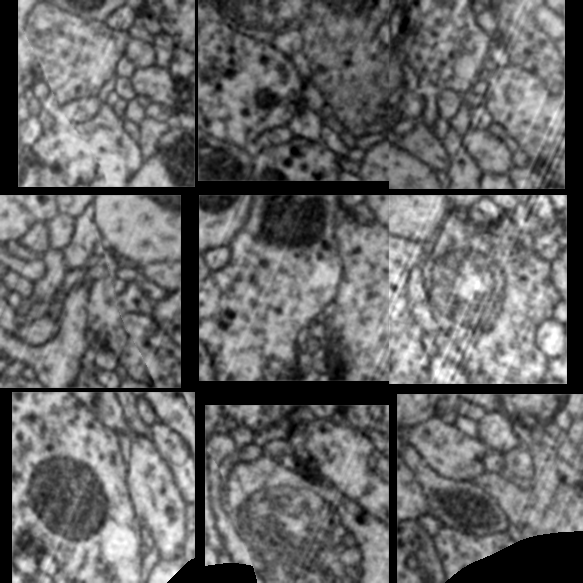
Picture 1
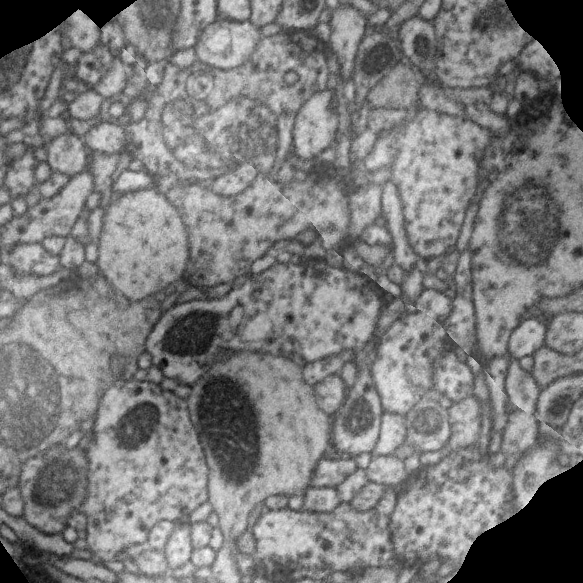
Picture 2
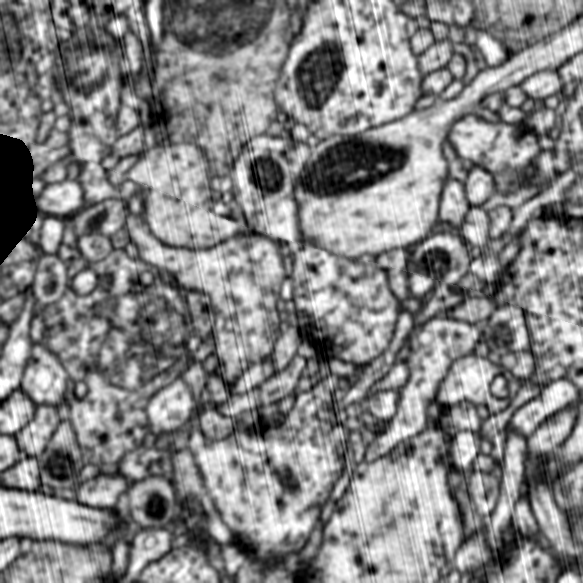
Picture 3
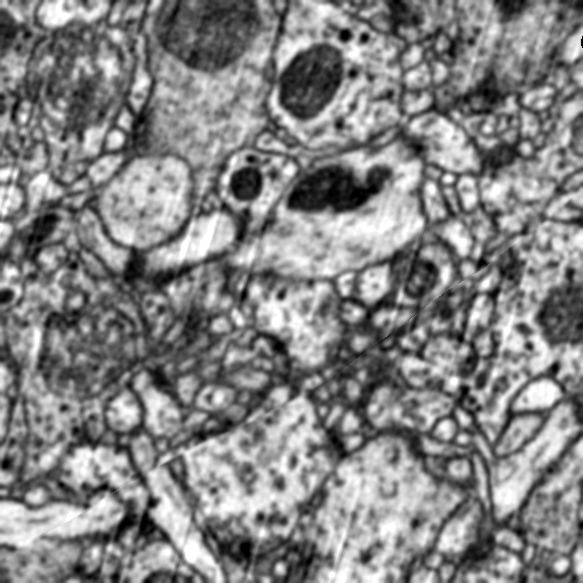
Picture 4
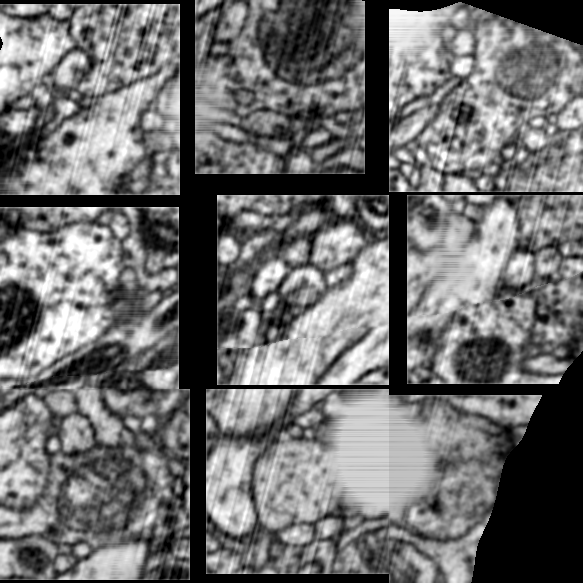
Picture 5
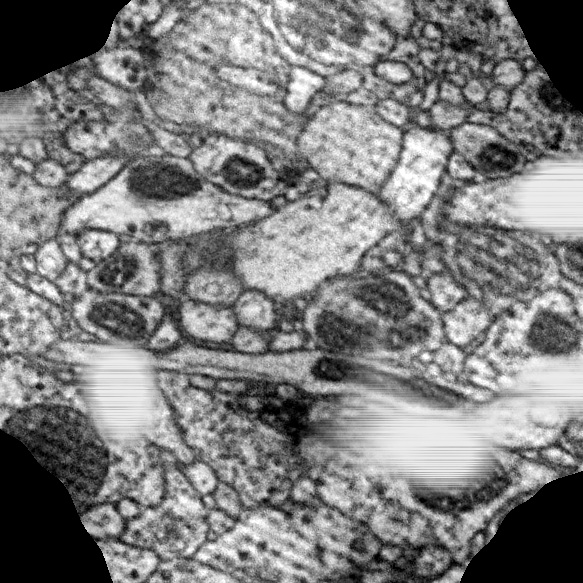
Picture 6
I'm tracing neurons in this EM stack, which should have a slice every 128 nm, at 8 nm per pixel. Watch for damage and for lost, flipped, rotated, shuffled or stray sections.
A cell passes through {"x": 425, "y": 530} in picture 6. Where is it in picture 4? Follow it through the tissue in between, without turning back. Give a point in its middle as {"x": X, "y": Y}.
{"x": 251, "y": 474}

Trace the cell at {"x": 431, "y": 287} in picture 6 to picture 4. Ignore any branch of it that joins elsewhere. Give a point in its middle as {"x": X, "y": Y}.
{"x": 163, "y": 418}

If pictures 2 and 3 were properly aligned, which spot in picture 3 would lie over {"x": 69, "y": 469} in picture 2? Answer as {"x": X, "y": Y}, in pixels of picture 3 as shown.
{"x": 310, "y": 7}

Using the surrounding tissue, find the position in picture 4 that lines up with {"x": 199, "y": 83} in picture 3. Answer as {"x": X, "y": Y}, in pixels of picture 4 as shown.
{"x": 186, "y": 97}

